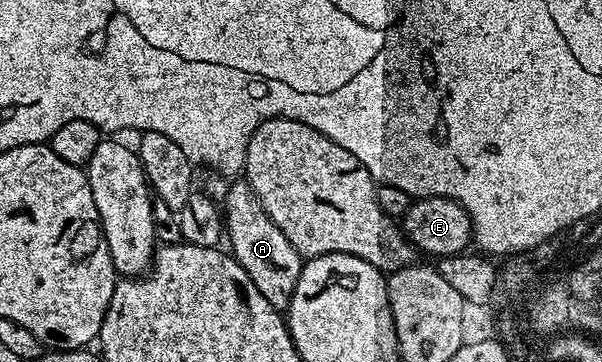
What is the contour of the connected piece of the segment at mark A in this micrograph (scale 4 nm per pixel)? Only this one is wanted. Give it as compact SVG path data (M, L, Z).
M236 179L232 182L222 198L222 220L226 226L226 237L232 240L231 256L248 272L254 287L262 291L266 303L278 310L287 310L292 288L300 274L300 253L292 246L290 239L286 239L286 235L274 227L270 215L264 213L262 203L254 195L247 180Z

